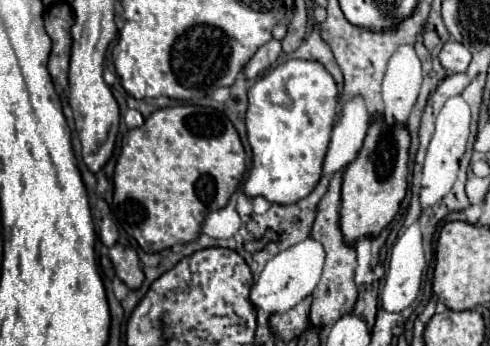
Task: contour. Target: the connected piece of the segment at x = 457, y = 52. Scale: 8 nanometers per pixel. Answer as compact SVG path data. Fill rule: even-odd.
M448 41L444 43L438 59L440 59L440 65L448 71L448 73L460 73L460 71L466 71L468 69L468 63L470 63L470 51L462 45L462 43L456 43L456 41Z

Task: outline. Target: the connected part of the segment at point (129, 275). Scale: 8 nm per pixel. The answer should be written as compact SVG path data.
M116 243L110 249L110 259L114 263L116 275L128 285L128 289L140 289L140 285L144 283L144 273L140 269L140 259L136 251Z

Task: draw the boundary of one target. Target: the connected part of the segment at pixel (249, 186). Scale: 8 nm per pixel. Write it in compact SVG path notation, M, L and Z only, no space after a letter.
M290 59L260 77L248 91L246 129L252 147L252 169L244 183L244 195L264 197L276 205L304 199L322 175L336 103L336 83L316 61Z

